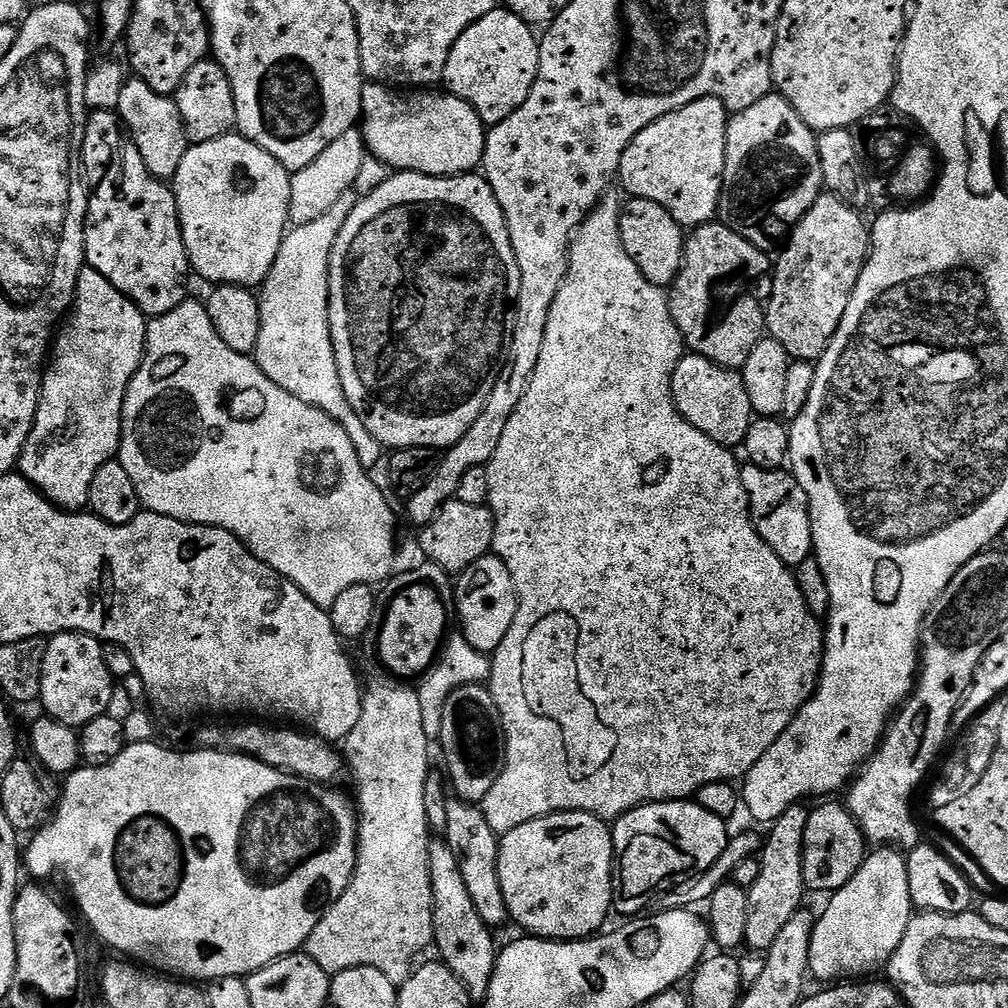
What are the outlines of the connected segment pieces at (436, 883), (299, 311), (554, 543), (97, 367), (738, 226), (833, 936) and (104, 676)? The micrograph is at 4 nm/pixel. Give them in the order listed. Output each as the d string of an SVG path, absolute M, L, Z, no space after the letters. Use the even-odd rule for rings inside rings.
M436 838L428 846L428 873L432 887L432 939L434 948L440 951L439 959L466 986L468 996L474 1002L483 1001L484 995L490 988L490 978L494 974L494 966L498 955L498 943L494 937L493 929L488 928L478 918L478 910L474 910L474 901L466 891L466 881L462 879L462 870L458 870L458 858L454 858L454 850L443 839Z
M354 188L346 190L346 194L335 200L331 210L326 210L322 218L314 222L306 222L306 226L295 226L285 235L282 246L278 250L278 258L274 258L274 266L270 274L258 288L260 302L260 329L258 330L258 346L254 353L257 366L282 390L294 394L294 398L302 398L310 406L330 414L350 434L350 442L354 442L354 450L358 450L358 462L369 470L381 467L386 456L384 445L366 430L366 422L358 418L354 406L350 406L350 398L346 398L346 390L342 390L342 378L338 374L338 362L332 345L330 334L330 318L328 317L328 295L330 294L330 258L334 250L334 242L338 242L338 234L342 234L342 226L346 226L346 218L354 214L354 206L360 200Z
M605 195L594 211L580 223L572 238L568 250L568 279L562 282L554 298L554 306L550 306L550 322L546 322L546 338L542 338L542 355L538 357L538 366L534 366L534 378L530 378L530 386L526 386L526 394L522 402L518 402L518 410L510 414L510 422L506 422L502 442L498 442L498 450L494 450L494 458L486 466L490 478L487 507L491 508L492 517L496 520L492 552L502 562L506 562L506 570L510 570L510 578L514 578L518 598L514 626L506 630L506 638L502 638L502 642L490 656L492 662L490 691L494 698L494 706L498 706L498 714L504 727L506 758L498 782L494 782L490 794L486 794L482 807L486 814L486 822L490 822L490 830L494 830L497 834L509 832L522 822L530 822L539 816L549 816L552 812L588 812L591 816L598 816L605 822L614 822L619 816L634 810L639 804L650 804L657 800L687 800L695 797L696 791L710 782L739 781L748 775L754 762L758 762L758 758L762 758L762 754L766 754L766 750L770 750L770 746L778 742L778 738L786 730L786 726L790 726L800 707L810 699L812 691L816 688L816 681L820 678L820 667L824 661L825 625L810 614L806 606L806 598L802 598L802 590L798 590L795 571L784 564L782 558L778 558L778 554L770 550L770 546L766 546L766 542L752 524L752 515L748 509L748 495L740 477L741 461L736 461L732 457L735 455L729 449L723 448L721 444L702 434L702 430L690 426L690 422L686 422L686 418L682 418L674 406L672 375L678 362L686 355L684 339L668 305L669 293L663 288L654 286L654 282L644 277L642 270L634 266L634 258L626 254L626 246L622 244L620 237L622 200L612 195Z
M87 266L83 268L78 274L76 296L72 299L70 315L67 317L63 327L59 329L58 335L55 337L54 343L50 349L50 359L47 361L44 369L44 383L40 385L40 401L38 402L38 410L34 418L34 426L30 430L30 438L24 444L24 449L20 455L20 462L18 465L19 475L28 479L29 482L31 482L35 488L38 488L40 493L42 493L51 504L56 505L57 508L61 510L87 509L90 482L94 482L94 474L98 474L98 466L102 466L106 462L117 459L120 450L120 439L122 438L122 422L124 421L124 399L126 398L128 387L134 378L134 374L140 368L142 361L144 361L144 354L147 347L148 320L144 313L141 312L140 307L137 306L130 297L120 293L106 278L102 278L102 274L98 274L98 270L94 270Z
M770 94L735 113L726 134L719 219L758 250L775 253L825 191L817 139L817 133L779 94Z
M880 846L865 855L862 866L846 886L831 893L828 909L814 924L814 946L810 950L808 970L813 977L824 982L848 982L860 978L863 972L876 972L885 967L888 959L898 950L906 934L906 926L912 921L914 909L910 898L908 861L903 851L892 846Z
M59 632L48 640L39 703L44 704L43 711L52 719L79 730L94 722L94 718L105 715L114 677L106 666L106 658L102 658L103 649L101 641L84 632Z

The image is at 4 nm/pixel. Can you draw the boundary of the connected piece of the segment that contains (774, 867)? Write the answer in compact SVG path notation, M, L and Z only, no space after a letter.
M803 803L790 806L773 820L762 840L762 847L758 853L760 873L758 882L750 886L748 890L748 911L746 917L746 934L744 944L753 953L766 954L774 941L778 939L778 933L786 927L786 922L794 918L794 914L801 911L800 904L806 897L804 886L804 839L806 838L806 822L809 809Z

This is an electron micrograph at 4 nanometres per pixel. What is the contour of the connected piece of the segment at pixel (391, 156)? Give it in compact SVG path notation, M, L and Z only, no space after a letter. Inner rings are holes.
M379 82L365 83L364 93L362 94L362 131L367 151L388 165L389 169L402 172L421 172L427 176L463 176L479 169L484 158L485 124L480 120L480 115L462 98L452 95L447 90L436 91L440 90L397 90L395 87Z

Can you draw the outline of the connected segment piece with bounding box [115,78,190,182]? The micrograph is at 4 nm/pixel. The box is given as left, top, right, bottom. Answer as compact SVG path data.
M135 78L125 79L115 111L132 136L134 146L138 146L138 154L142 154L142 162L146 162L146 170L152 176L165 182L171 181L178 174L178 166L182 166L182 158L190 146L190 141L182 114L178 110L175 99L158 94L158 90L150 90L146 82Z

